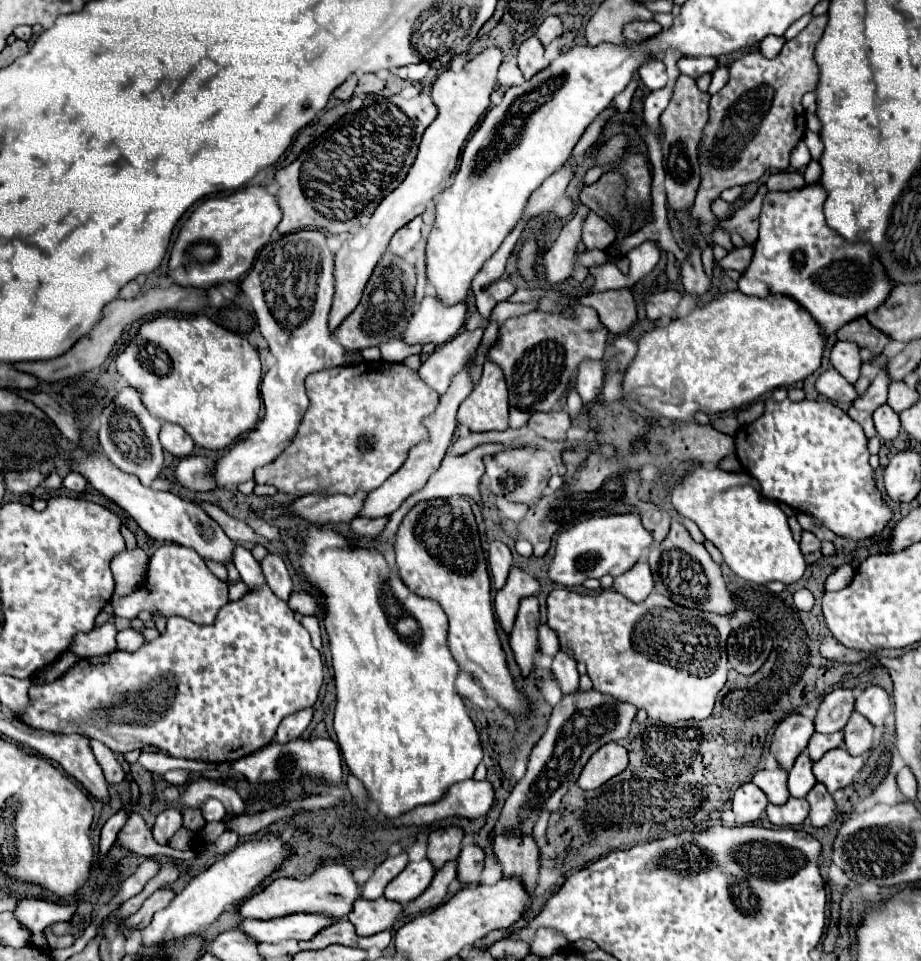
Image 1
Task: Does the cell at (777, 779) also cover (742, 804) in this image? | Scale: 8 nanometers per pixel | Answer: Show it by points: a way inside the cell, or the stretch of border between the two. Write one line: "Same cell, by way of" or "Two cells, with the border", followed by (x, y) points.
Two cells, with the border (752, 781), (753, 784), (756, 784), (759, 788), (761, 788), (761, 790), (763, 790), (763, 792), (765, 792), (770, 803)

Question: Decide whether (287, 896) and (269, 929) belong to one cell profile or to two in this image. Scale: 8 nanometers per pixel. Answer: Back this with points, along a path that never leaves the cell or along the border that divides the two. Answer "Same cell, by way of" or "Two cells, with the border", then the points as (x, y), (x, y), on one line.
Two cells, with the border (244, 919), (270, 920), (271, 918), (278, 918), (279, 916), (291, 915), (295, 912), (320, 912), (324, 915), (332, 916), (338, 919)

